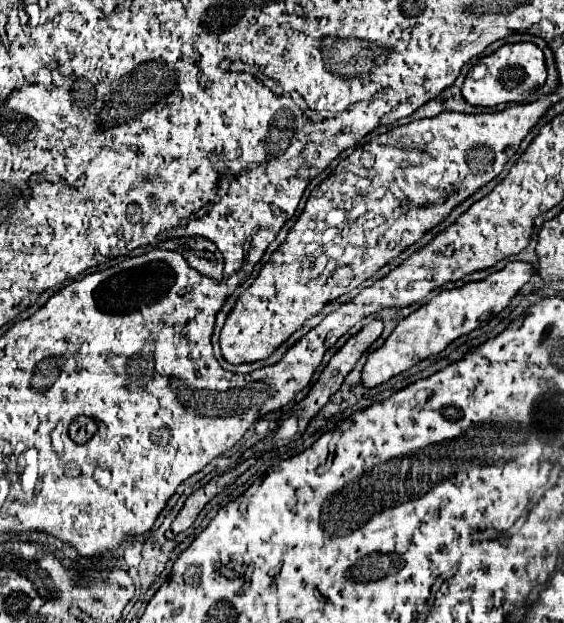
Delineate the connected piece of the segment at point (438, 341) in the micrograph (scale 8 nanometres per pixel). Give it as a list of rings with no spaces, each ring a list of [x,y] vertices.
[[[512,261],[502,271],[496,271],[488,275],[484,281],[472,281],[458,289],[448,289],[438,293],[432,301],[410,313],[406,319],[402,319],[396,329],[390,333],[386,343],[378,347],[374,353],[370,353],[364,369],[362,369],[362,385],[372,389],[378,385],[388,383],[394,375],[410,369],[412,365],[420,363],[422,359],[430,355],[438,355],[444,351],[454,339],[480,329],[482,323],[490,321],[494,315],[498,315],[512,297],[530,281],[532,267],[524,261]]]

